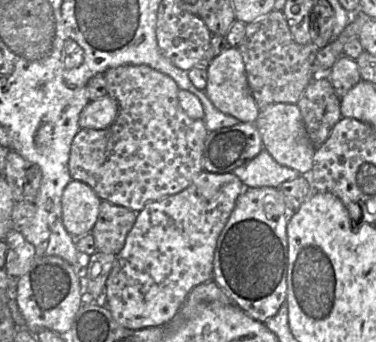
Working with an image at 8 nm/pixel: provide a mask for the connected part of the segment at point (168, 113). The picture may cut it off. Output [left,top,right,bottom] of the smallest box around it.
[69,65,208,213]

